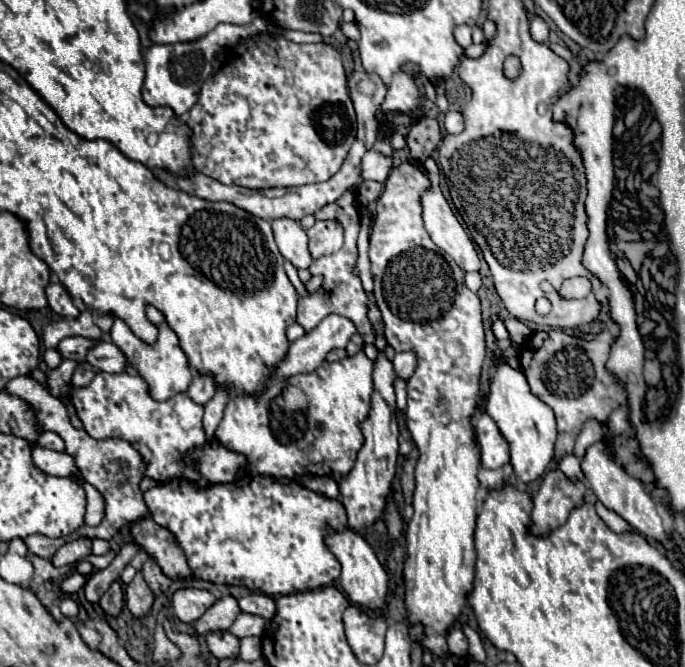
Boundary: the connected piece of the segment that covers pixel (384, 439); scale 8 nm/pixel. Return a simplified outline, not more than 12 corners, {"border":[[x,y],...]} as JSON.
{"border":[[374,295],[374,345],[364,445],[340,481],[348,527],[382,517],[398,459],[396,375],[384,355],[384,323]]}

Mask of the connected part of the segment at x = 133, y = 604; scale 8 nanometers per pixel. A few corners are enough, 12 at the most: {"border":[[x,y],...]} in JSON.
{"border":[[142,571],[126,587],[128,609],[145,617],[154,602]]}

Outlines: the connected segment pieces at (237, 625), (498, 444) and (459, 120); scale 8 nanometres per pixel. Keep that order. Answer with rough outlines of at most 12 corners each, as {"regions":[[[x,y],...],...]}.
{"regions":[[[240,613],[230,627],[236,637],[262,635],[268,619]],[[488,413],[474,419],[482,467],[510,461],[508,441]],[[448,111],[446,133],[458,135],[464,129],[464,117]]]}

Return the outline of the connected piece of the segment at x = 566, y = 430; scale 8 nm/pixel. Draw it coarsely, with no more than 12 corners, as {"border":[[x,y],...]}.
{"border":[[536,331],[522,347],[530,389],[558,423],[556,461],[586,419],[626,391],[606,369],[614,335]]}

